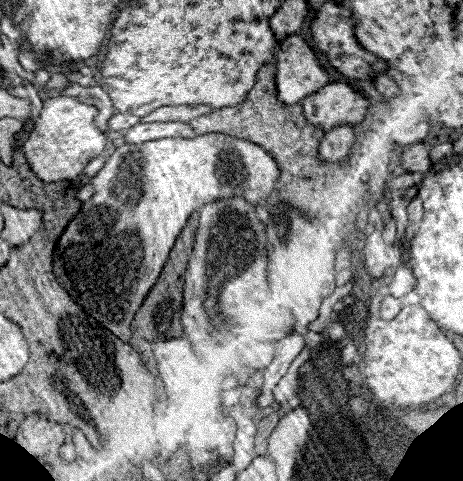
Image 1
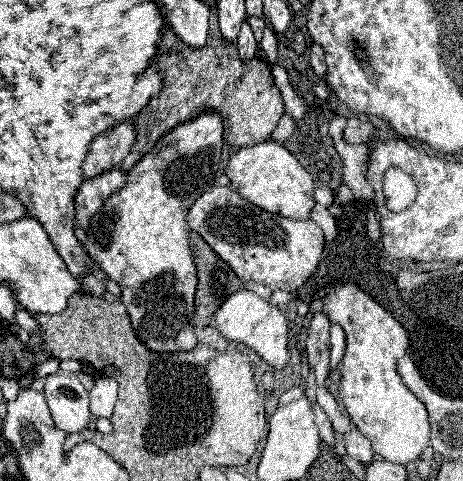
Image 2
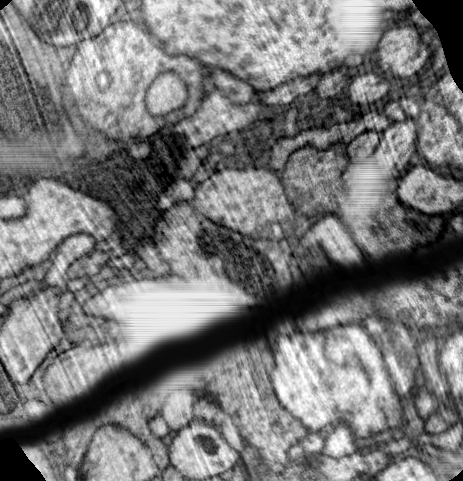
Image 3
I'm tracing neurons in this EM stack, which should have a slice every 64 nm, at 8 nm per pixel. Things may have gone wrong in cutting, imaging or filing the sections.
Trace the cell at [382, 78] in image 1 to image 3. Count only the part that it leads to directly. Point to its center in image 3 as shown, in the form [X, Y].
[410, 108]

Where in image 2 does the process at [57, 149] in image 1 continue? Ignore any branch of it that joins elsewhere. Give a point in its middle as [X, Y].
[22, 256]

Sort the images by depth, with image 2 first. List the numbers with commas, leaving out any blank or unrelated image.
2, 3, 1

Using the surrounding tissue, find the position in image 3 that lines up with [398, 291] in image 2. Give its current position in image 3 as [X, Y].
[73, 159]

